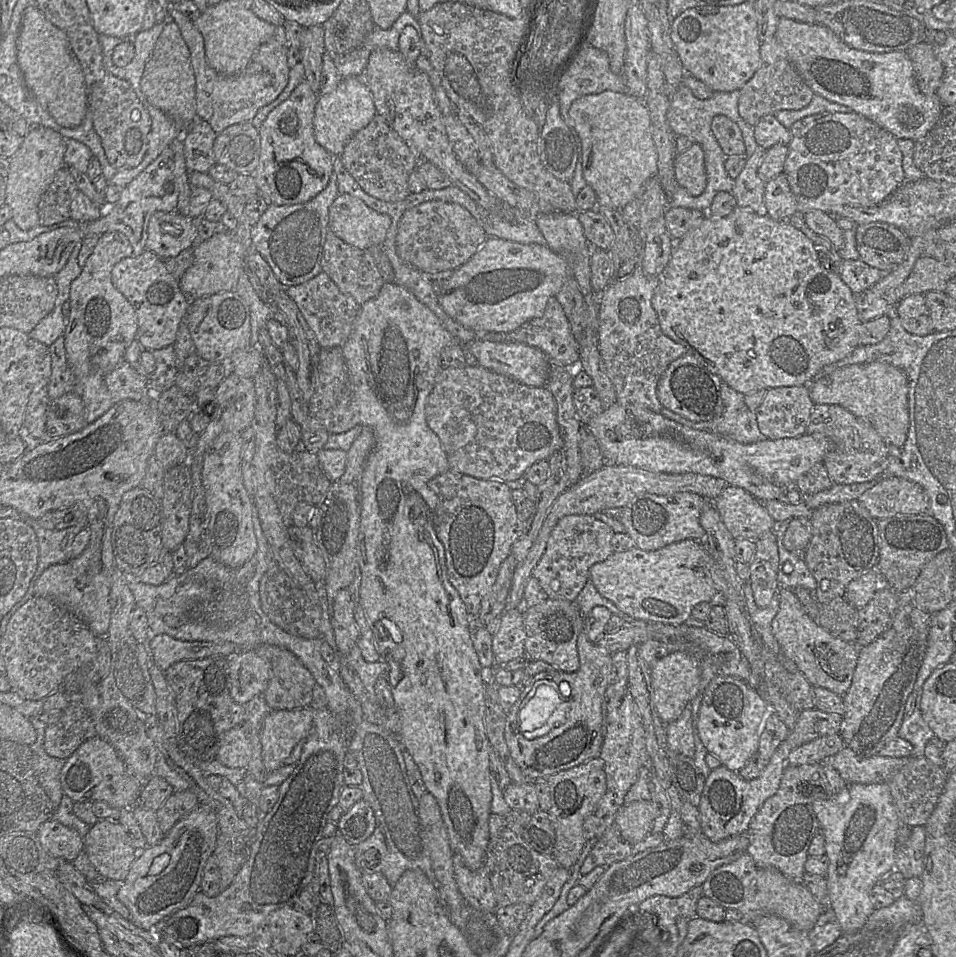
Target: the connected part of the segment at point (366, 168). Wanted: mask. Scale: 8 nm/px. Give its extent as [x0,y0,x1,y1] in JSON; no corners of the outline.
[340,114,421,202]

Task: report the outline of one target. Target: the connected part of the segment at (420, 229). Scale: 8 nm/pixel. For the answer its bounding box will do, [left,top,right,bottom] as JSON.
[396,201,488,271]

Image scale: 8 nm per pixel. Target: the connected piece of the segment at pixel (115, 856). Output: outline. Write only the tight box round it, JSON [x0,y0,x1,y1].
[82,819,138,882]

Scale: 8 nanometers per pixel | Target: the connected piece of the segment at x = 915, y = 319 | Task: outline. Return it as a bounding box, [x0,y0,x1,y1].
[894,295,934,336]

